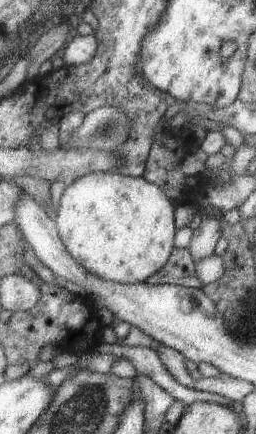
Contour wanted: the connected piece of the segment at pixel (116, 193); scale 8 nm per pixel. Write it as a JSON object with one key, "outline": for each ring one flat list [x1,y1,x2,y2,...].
{"outline":[[92,172,76,178,63,189,54,223,66,251,85,271,105,279,132,285,145,282,167,263,174,249,174,216,176,204,171,202,153,183,140,177,118,172]]}

